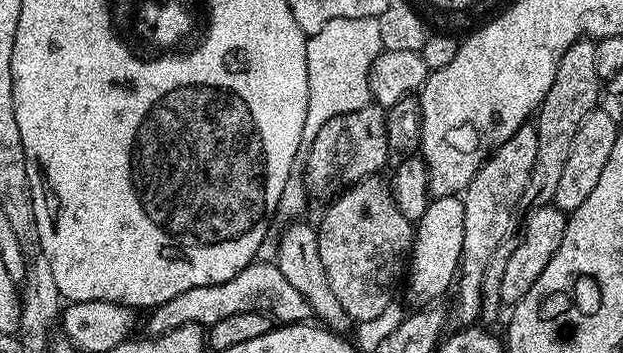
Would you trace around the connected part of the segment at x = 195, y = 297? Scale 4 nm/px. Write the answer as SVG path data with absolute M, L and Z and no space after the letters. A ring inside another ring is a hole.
M257 260L242 268L232 279L208 287L194 287L182 291L180 295L164 304L154 307L145 329L151 336L158 336L176 327L199 324L203 327L215 325L231 315L265 311L273 320L281 324L301 324L307 322L313 313L308 301L296 290L292 283L281 274L275 262Z

